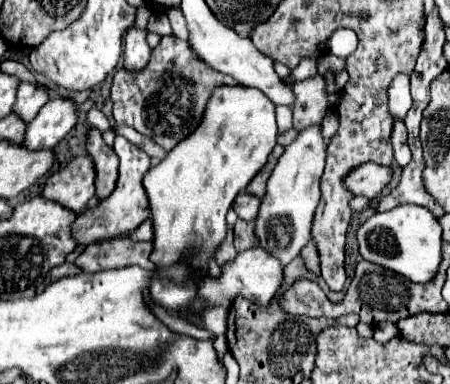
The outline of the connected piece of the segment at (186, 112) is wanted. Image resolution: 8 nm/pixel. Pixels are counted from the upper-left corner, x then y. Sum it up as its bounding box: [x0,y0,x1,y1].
[112,37,238,151]

